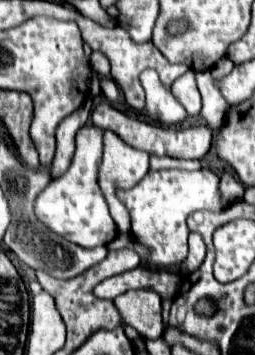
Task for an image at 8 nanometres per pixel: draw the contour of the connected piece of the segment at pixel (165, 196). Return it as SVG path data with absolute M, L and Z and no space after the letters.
M201 168L197 172L151 170L135 188L123 192L121 198L131 214L131 232L145 246L151 248L147 264L157 268L167 268L173 264L181 264L185 260L189 214L203 208L223 208L223 198L219 192L219 176L209 168Z

